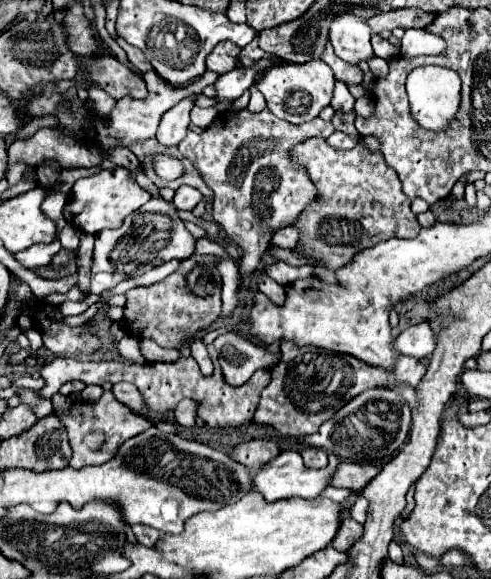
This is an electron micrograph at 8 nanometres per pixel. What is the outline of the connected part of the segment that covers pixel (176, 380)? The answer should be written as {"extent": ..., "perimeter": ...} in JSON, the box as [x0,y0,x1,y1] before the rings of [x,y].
{"extent":[40,341,269,427],"perimeter":[[[185,341],[185,345],[179,347],[179,359],[171,361],[171,363],[127,363],[127,361],[79,361],[79,359],[67,359],[67,357],[59,357],[55,361],[44,364],[40,369],[40,375],[45,380],[47,389],[54,389],[57,393],[60,387],[66,382],[83,381],[86,385],[105,385],[105,383],[119,383],[119,381],[129,381],[133,383],[143,401],[145,407],[157,413],[165,413],[165,411],[173,411],[177,407],[177,403],[183,399],[183,389],[185,389],[185,399],[195,399],[199,403],[201,409],[201,419],[209,425],[209,427],[239,427],[247,421],[251,421],[257,401],[259,401],[259,393],[263,391],[263,387],[269,385],[269,371],[257,371],[251,381],[247,385],[241,387],[229,387],[223,381],[223,373],[217,361],[217,351],[211,347],[209,349],[211,361],[215,365],[213,375],[205,377],[199,371],[197,361],[193,361],[191,357],[191,349],[189,349],[189,341]]]}

